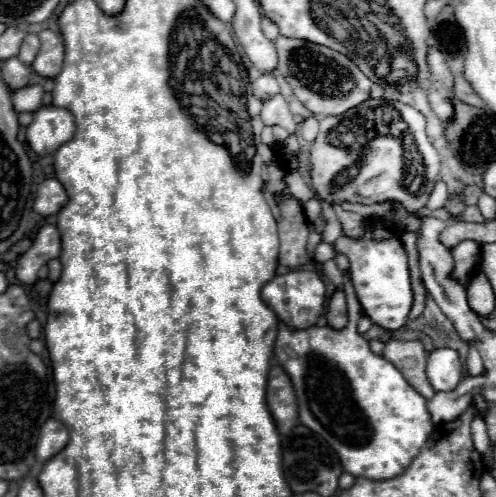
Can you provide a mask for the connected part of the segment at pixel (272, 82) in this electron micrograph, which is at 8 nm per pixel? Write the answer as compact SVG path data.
M264 74L264 76L260 76L258 80L252 82L252 92L258 100L264 102L264 100L280 94L280 84L276 82L276 78L272 74Z

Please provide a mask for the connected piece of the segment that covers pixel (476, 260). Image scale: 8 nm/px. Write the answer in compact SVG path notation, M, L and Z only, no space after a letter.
M464 240L454 248L450 248L450 252L456 264L456 272L452 272L452 278L460 280L460 284L468 284L472 272L476 272L476 268L480 266L480 244Z

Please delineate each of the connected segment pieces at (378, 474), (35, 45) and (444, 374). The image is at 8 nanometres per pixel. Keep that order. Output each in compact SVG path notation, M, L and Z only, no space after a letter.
M344 270L344 278L348 324L336 330L330 326L288 328L280 322L274 356L294 384L300 422L332 446L340 456L344 472L370 480L386 480L408 468L434 430L434 424L426 410L426 400L386 358L372 354L368 342L358 334L360 304L354 296L348 270Z
M26 34L24 42L22 42L22 46L20 46L18 58L20 58L24 64L30 66L32 60L34 60L34 56L36 56L36 52L38 52L38 48L40 48L40 40L38 40L38 36L36 36L36 34Z
M438 348L430 352L426 374L434 390L454 390L462 380L462 362L458 352L452 348Z

